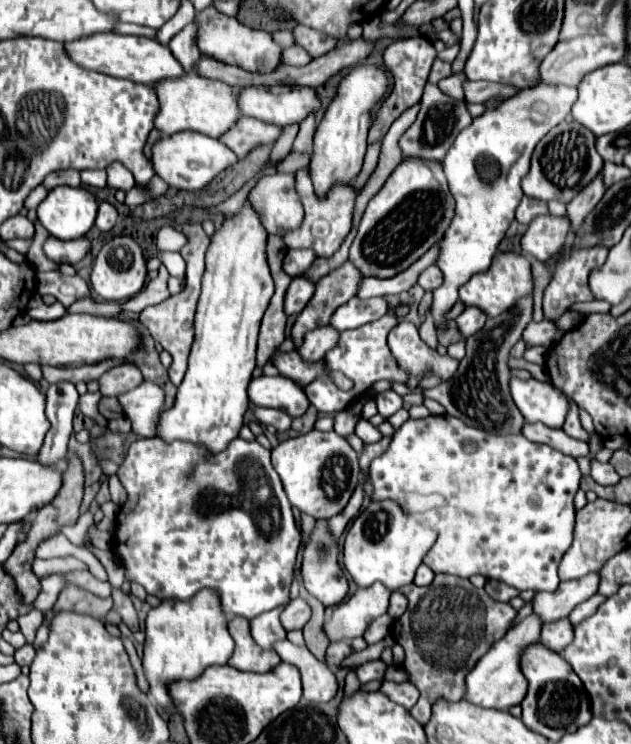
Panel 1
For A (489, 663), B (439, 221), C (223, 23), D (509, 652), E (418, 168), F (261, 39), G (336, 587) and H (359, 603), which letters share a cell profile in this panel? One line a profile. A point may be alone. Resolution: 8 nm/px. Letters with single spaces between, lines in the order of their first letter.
A D
B E
C F
G
H

